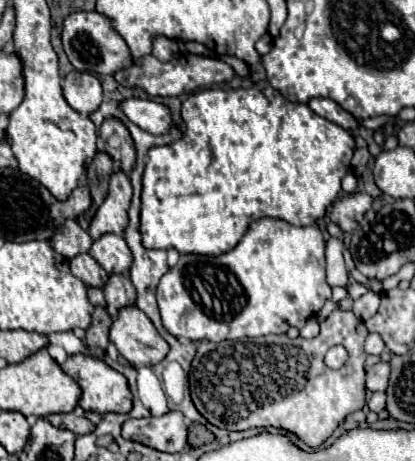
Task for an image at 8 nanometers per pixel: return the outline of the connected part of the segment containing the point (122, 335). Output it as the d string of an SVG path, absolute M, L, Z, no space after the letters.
M126 305L110 317L110 341L134 367L154 365L166 357L168 343L136 305Z

